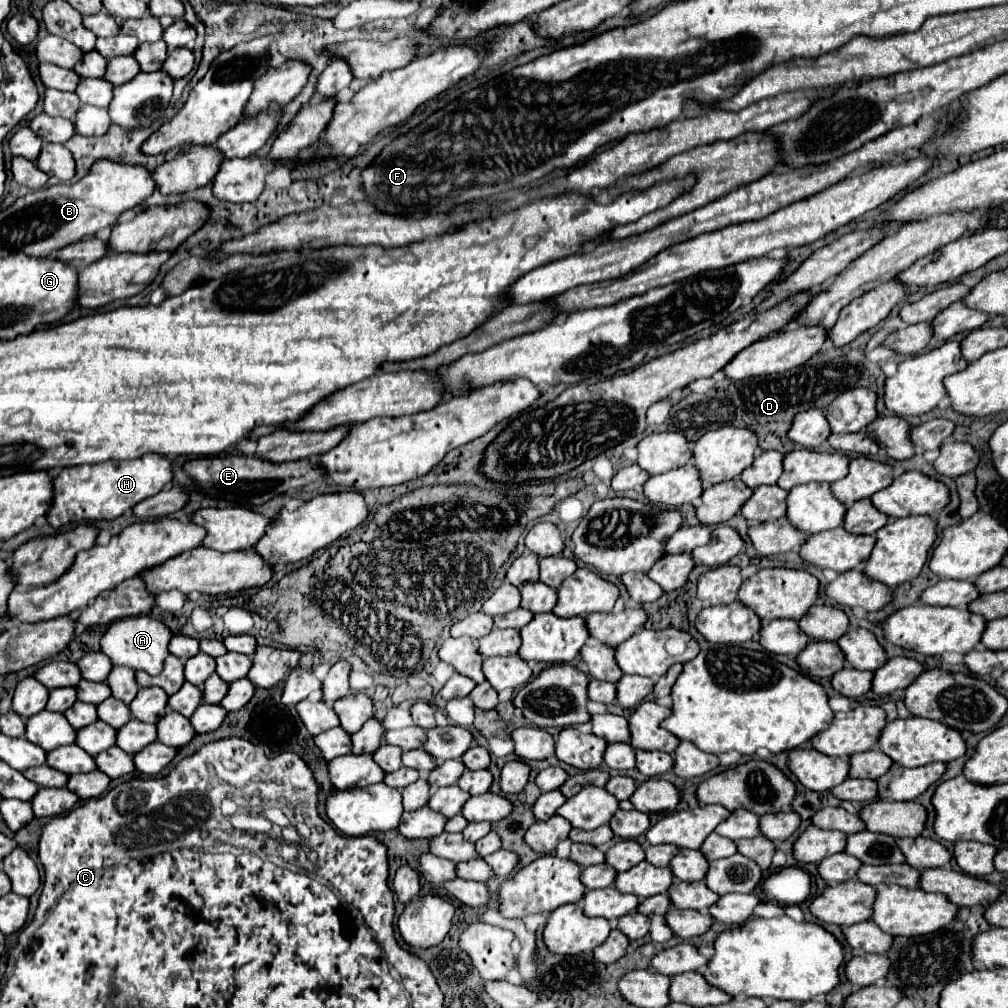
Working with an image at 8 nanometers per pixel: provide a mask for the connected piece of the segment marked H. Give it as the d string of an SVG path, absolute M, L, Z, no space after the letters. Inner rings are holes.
M146 453L138 457L138 461L106 461L106 465L76 465L62 469L54 477L54 503L48 521L52 527L60 529L68 523L116 519L170 485L172 469L174 459L160 453Z

